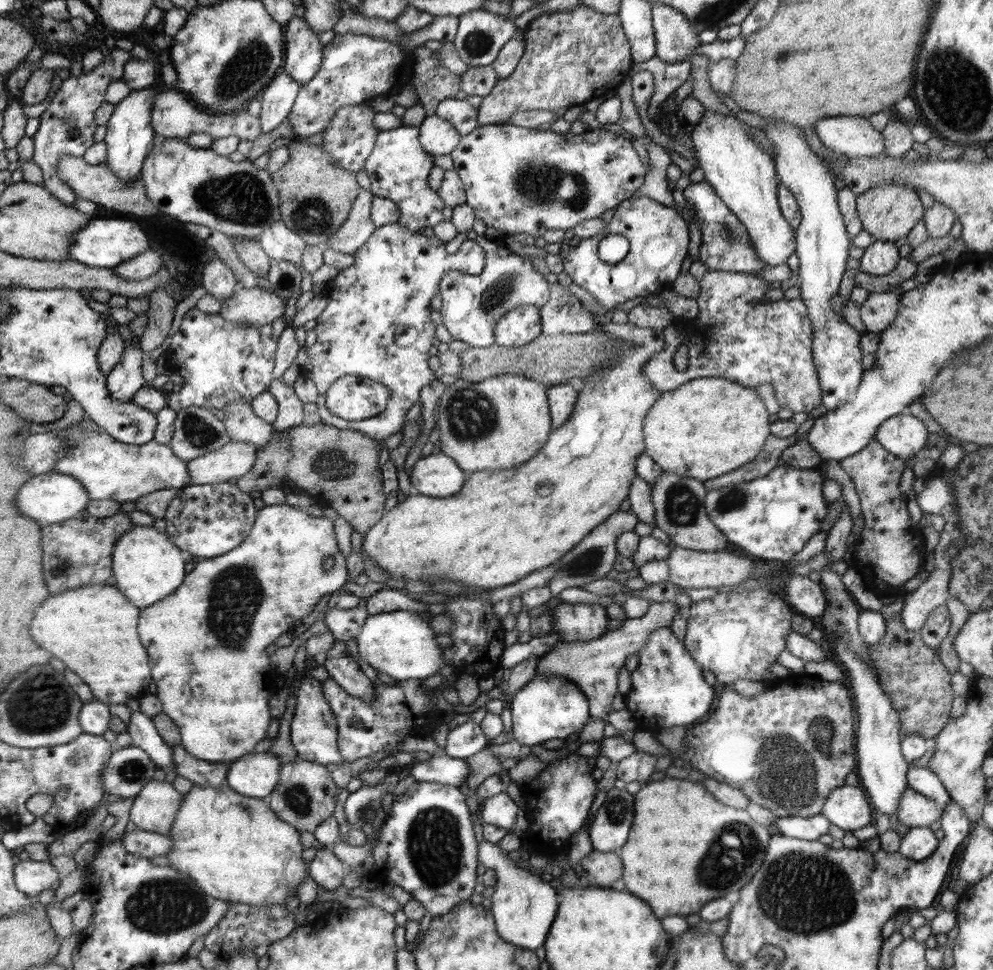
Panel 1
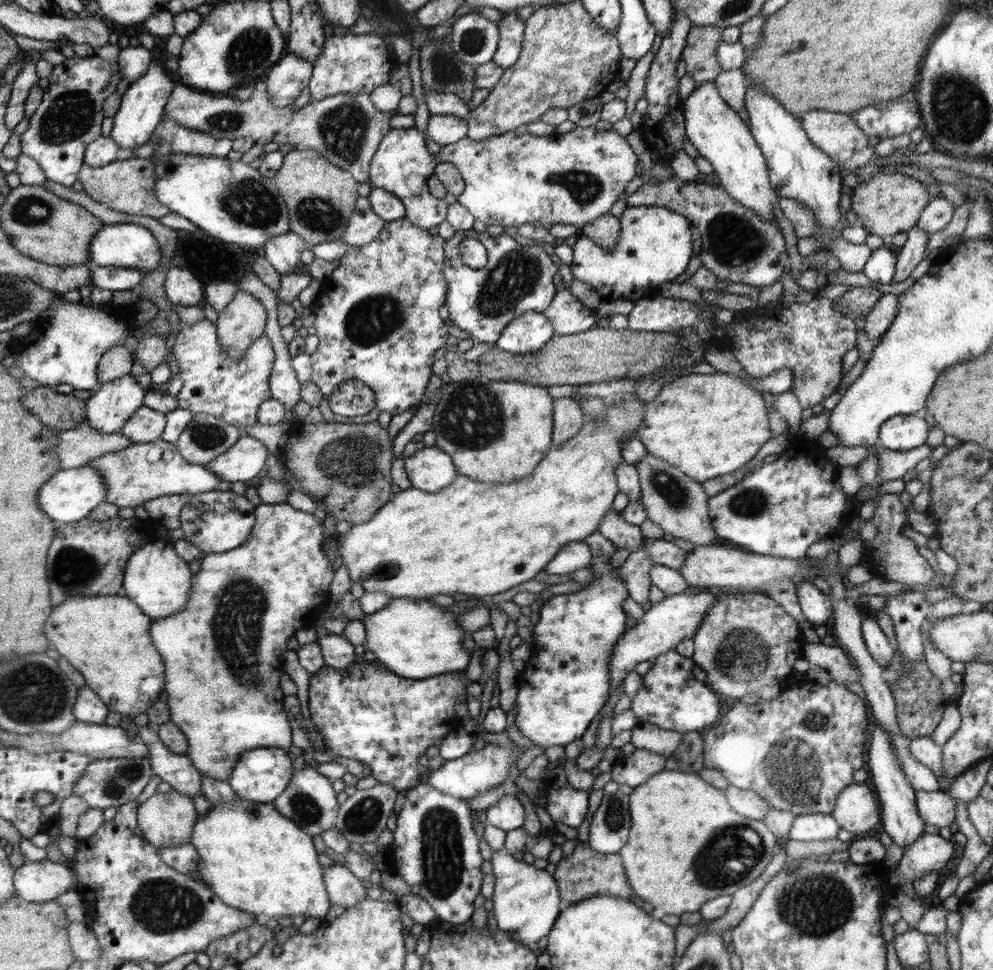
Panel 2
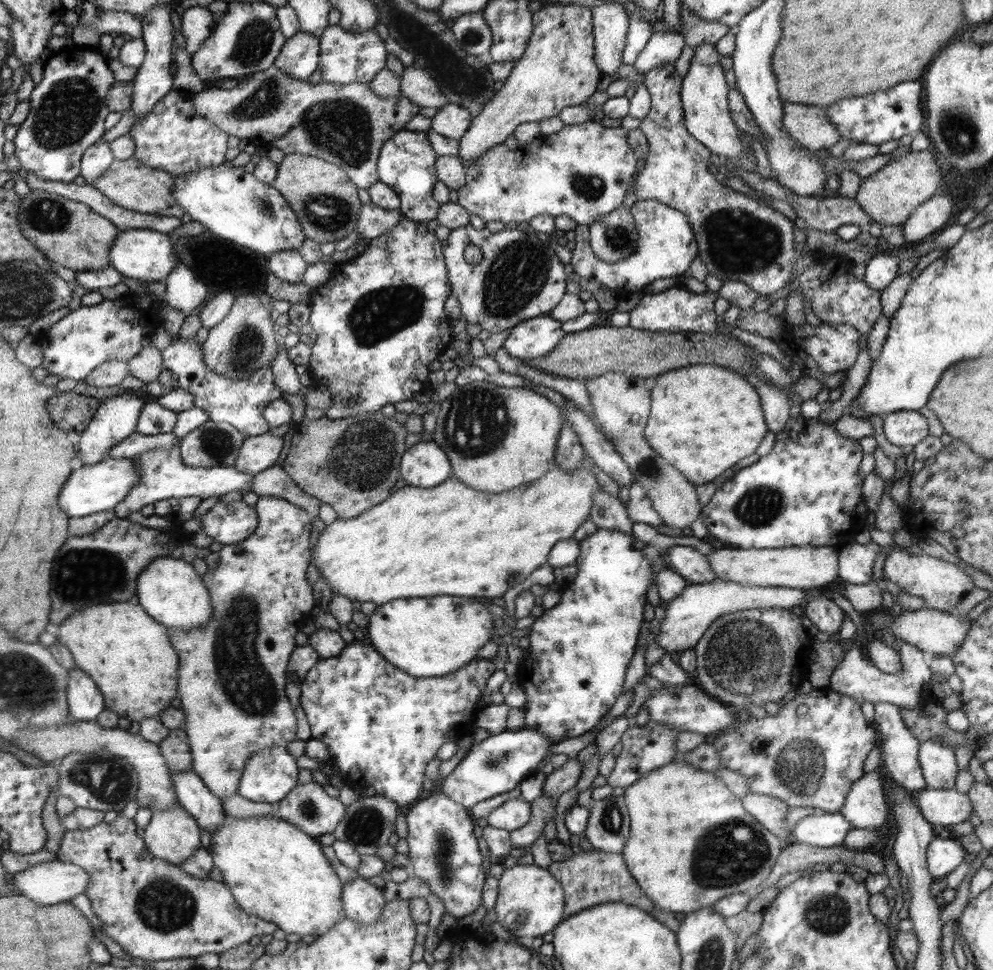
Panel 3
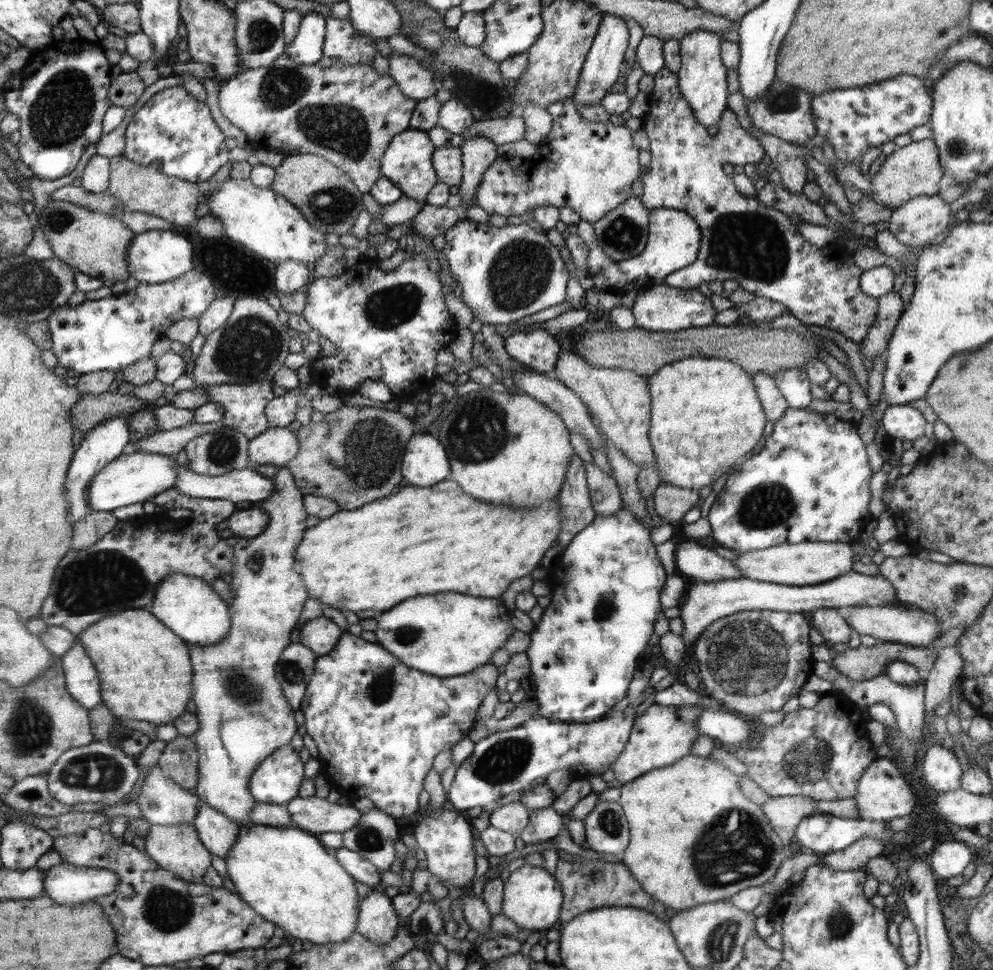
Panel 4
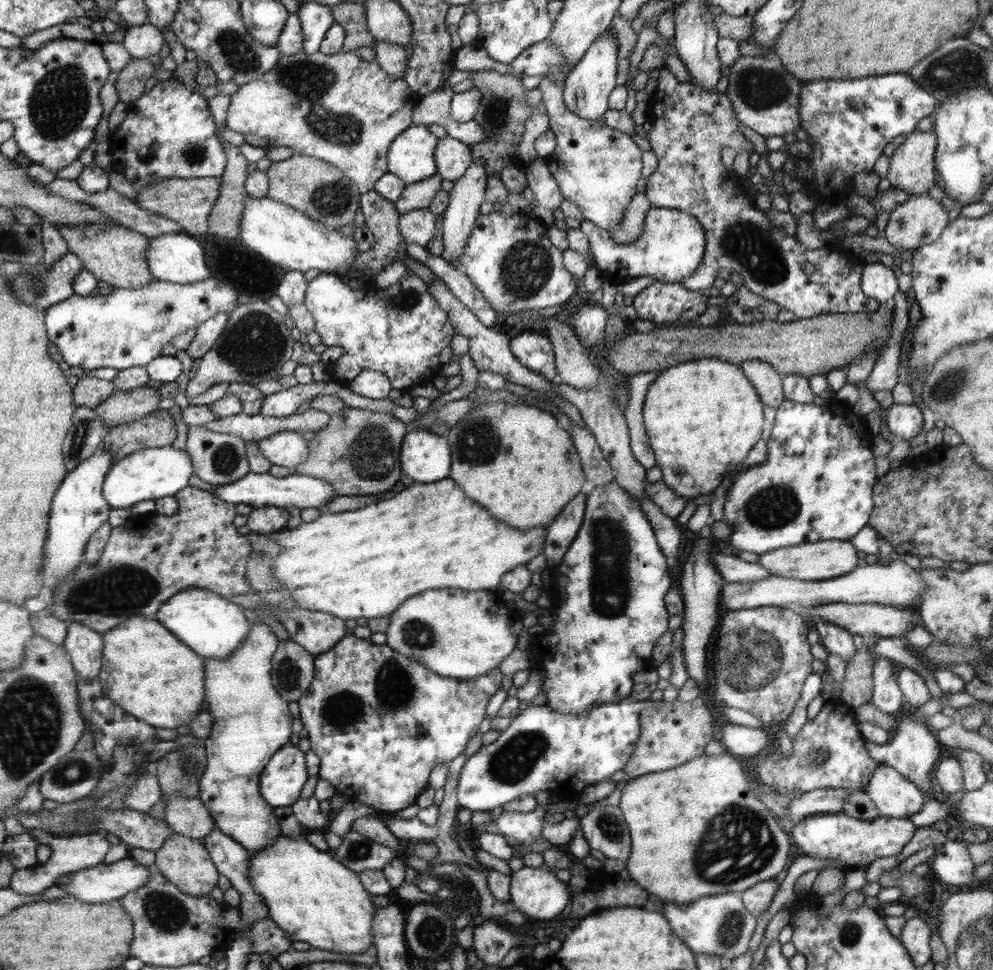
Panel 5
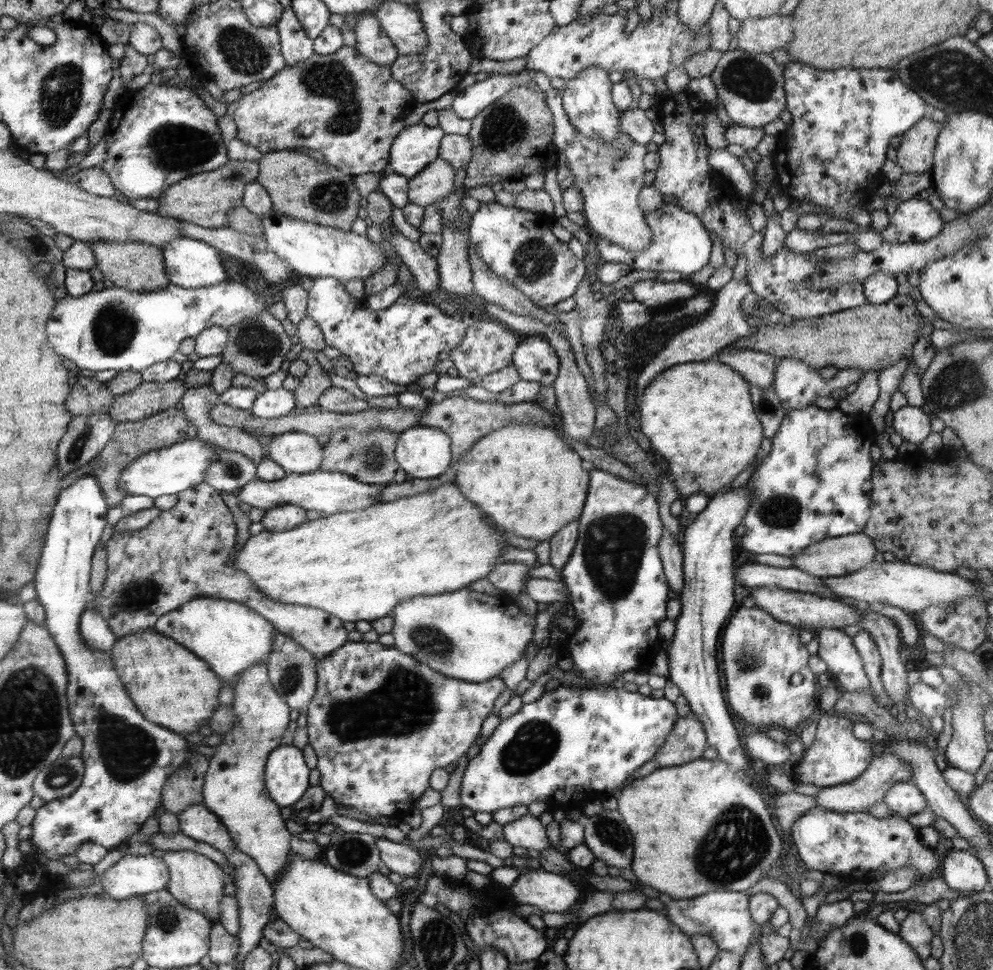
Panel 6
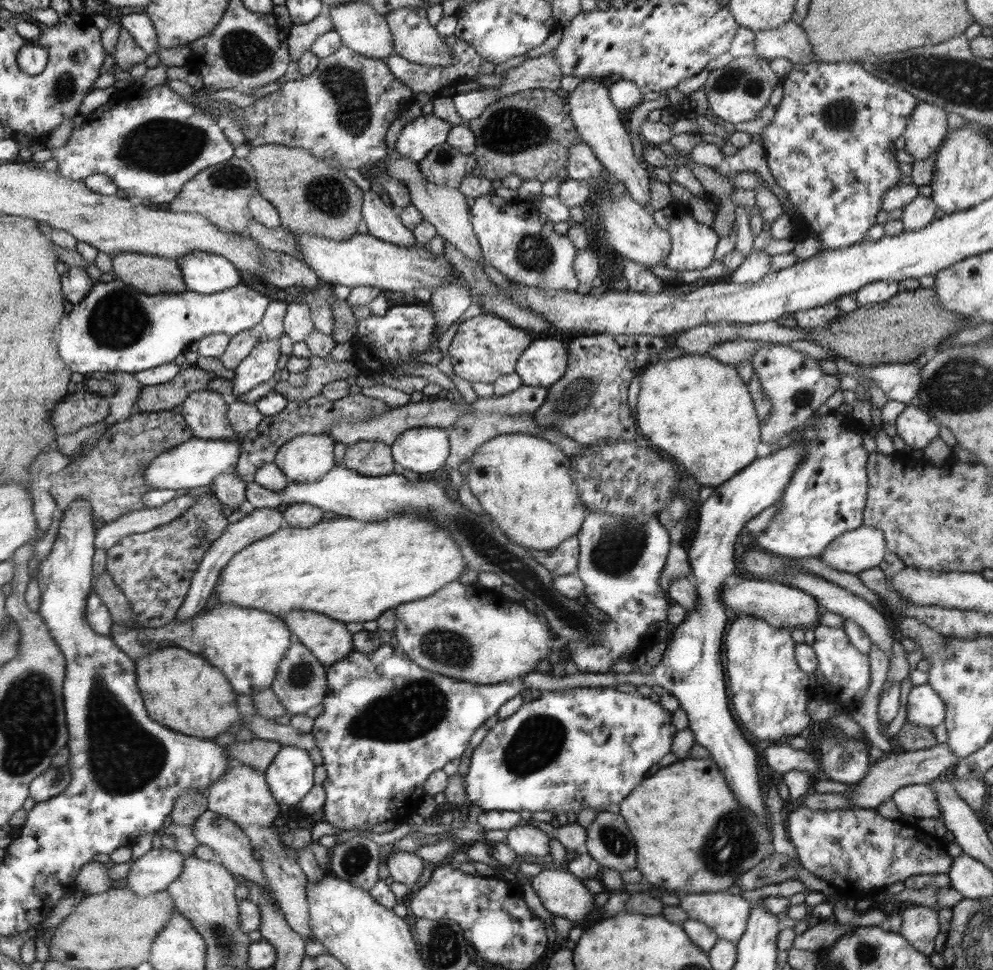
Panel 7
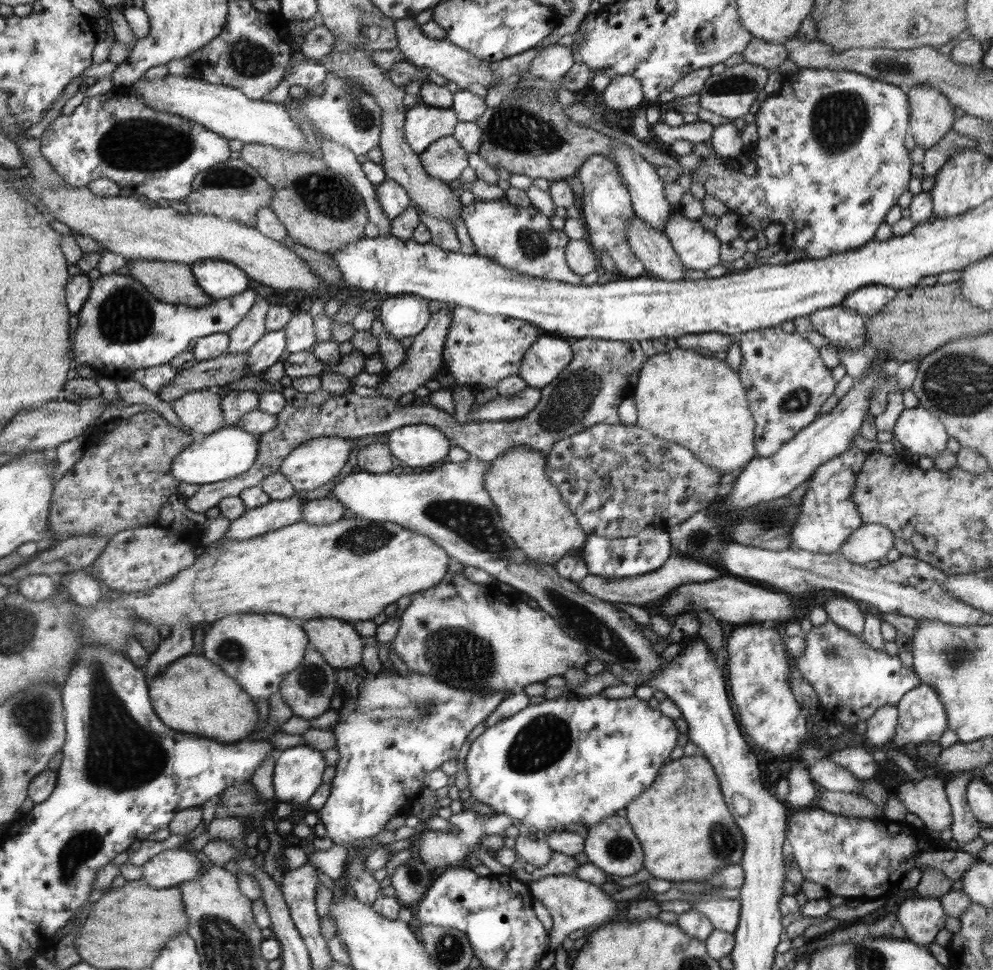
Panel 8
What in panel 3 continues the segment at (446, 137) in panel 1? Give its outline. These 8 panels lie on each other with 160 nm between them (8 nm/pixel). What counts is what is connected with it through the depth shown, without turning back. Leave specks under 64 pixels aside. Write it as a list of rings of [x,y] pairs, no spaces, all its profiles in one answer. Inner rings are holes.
[[[448,102],[431,118],[431,128],[442,136],[460,140],[471,125],[472,119],[469,110]]]

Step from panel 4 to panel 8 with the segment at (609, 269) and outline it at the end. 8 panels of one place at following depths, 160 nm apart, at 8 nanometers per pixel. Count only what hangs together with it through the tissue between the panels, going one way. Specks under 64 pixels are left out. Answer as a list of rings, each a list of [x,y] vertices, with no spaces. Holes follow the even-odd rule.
[[[678,208],[673,209],[664,235],[669,238],[685,269],[706,272],[720,265],[719,238],[712,231],[704,229],[699,221],[686,218]]]

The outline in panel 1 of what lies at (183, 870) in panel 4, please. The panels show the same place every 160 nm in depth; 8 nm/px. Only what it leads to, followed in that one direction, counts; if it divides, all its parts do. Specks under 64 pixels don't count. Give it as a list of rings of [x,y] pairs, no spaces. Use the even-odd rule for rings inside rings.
[[[152,780],[135,797],[129,818],[137,829],[169,836],[182,804],[183,795],[173,784]]]

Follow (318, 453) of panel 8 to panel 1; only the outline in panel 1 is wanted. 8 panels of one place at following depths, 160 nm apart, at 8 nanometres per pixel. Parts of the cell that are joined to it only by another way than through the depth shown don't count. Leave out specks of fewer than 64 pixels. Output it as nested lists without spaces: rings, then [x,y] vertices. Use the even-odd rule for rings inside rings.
[[[232,442],[221,446],[218,450],[209,452],[187,461],[191,473],[192,485],[228,483],[231,478],[240,479],[251,472],[258,458],[257,446],[245,442]]]

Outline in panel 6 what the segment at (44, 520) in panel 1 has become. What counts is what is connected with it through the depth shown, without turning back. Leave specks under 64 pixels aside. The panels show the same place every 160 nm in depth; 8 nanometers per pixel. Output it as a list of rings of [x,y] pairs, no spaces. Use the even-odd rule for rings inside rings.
[[[186,439],[172,446],[158,448],[139,456],[124,470],[119,485],[127,495],[158,498],[164,494],[179,494],[206,478],[207,468],[217,460],[215,450],[200,439]]]

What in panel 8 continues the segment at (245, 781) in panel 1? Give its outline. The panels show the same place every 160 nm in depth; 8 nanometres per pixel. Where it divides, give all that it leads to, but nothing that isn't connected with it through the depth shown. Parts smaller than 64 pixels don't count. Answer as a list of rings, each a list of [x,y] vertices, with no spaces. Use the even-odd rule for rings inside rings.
[[[302,745],[280,751],[272,778],[274,800],[291,804],[307,802],[323,784],[326,767],[319,749]]]

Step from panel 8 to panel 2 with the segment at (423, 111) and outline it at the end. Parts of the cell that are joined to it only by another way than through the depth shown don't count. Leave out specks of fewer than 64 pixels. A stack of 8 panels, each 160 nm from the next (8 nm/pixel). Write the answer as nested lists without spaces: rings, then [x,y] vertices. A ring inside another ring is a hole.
[[[414,128],[392,129],[383,138],[371,160],[370,184],[374,187],[387,189],[388,192],[399,197],[407,207],[405,217],[412,221],[413,225],[430,229],[447,220],[447,208],[450,206],[446,199],[436,197],[427,184],[428,179],[435,174],[438,166],[436,158],[426,146],[423,134]]]

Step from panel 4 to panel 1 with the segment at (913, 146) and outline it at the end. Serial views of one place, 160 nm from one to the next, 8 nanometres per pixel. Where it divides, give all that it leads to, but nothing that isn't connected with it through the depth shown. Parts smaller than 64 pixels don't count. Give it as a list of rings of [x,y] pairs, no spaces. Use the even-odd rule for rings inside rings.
[[[880,185],[858,194],[856,208],[863,228],[875,238],[875,241],[896,242],[907,236],[912,228],[923,220],[925,212],[920,198],[921,194],[911,188],[900,185]]]

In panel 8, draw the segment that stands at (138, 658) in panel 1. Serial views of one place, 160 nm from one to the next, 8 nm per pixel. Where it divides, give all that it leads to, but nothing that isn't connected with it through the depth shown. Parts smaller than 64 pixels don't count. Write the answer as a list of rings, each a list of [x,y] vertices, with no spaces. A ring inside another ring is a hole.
[[[192,653],[175,660],[150,684],[151,703],[155,713],[164,724],[176,728],[178,733],[194,735],[197,738],[211,739],[220,743],[239,743],[251,733],[260,721],[253,698],[236,680],[222,672],[220,665]]]

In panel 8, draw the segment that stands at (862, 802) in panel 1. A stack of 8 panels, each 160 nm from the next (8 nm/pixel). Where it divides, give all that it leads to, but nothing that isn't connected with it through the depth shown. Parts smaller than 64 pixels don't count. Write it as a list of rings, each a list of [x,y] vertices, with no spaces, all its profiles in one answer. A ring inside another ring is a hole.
[[[932,775],[920,782],[906,782],[896,793],[908,812],[916,814],[922,820],[931,837],[948,835],[952,826],[951,804],[945,792],[946,783],[946,778]]]

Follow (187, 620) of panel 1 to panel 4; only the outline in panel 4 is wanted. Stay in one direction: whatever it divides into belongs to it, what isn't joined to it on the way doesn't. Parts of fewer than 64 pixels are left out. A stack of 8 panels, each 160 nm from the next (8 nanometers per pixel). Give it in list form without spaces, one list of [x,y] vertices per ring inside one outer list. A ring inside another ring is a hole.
[[[286,466],[280,467],[280,470],[274,475],[275,480],[275,493],[264,500],[263,504],[256,504],[256,507],[261,508],[271,517],[271,521],[267,524],[267,528],[262,534],[255,536],[254,538],[240,538],[238,543],[234,547],[235,552],[235,567],[231,572],[233,576],[232,583],[229,587],[234,592],[234,601],[230,605],[231,609],[231,631],[216,644],[211,644],[210,646],[190,646],[192,648],[192,664],[196,664],[196,696],[192,695],[194,698],[194,714],[198,717],[198,733],[192,738],[195,745],[198,746],[199,750],[199,783],[198,787],[194,790],[194,794],[201,798],[206,804],[210,805],[210,808],[215,808],[218,812],[227,816],[232,822],[235,822],[238,826],[252,826],[254,824],[251,819],[251,810],[256,806],[258,802],[254,797],[252,797],[250,785],[251,785],[251,775],[258,768],[264,760],[268,759],[272,753],[279,750],[281,747],[290,745],[290,740],[292,736],[296,734],[296,722],[294,722],[294,712],[290,708],[291,703],[287,700],[286,695],[284,695],[282,686],[279,684],[278,675],[276,668],[278,662],[286,650],[288,644],[292,643],[290,641],[290,633],[294,630],[298,618],[300,618],[300,612],[302,612],[302,602],[308,600],[308,593],[306,592],[306,586],[304,586],[303,576],[300,576],[298,571],[298,564],[296,562],[295,552],[299,544],[303,540],[303,536],[306,532],[306,510],[304,510],[304,504],[302,504],[302,496],[305,494],[302,490],[298,490],[298,486],[294,486],[294,477],[290,472],[290,469]]]

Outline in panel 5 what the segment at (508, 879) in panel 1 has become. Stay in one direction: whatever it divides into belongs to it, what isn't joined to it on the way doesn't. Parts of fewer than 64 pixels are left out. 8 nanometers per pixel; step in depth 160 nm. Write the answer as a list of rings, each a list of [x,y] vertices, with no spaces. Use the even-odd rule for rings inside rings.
[[[523,866],[510,874],[509,902],[513,902],[519,912],[537,923],[544,920],[558,919],[568,908],[571,902],[569,885],[559,880],[548,868]]]

